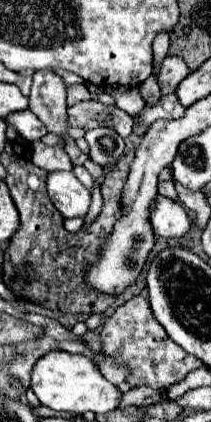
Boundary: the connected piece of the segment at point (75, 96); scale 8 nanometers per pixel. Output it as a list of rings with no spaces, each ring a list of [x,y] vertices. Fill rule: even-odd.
[[[75,84],[67,87],[67,105],[72,106],[78,102],[90,100],[90,92],[83,84]]]

